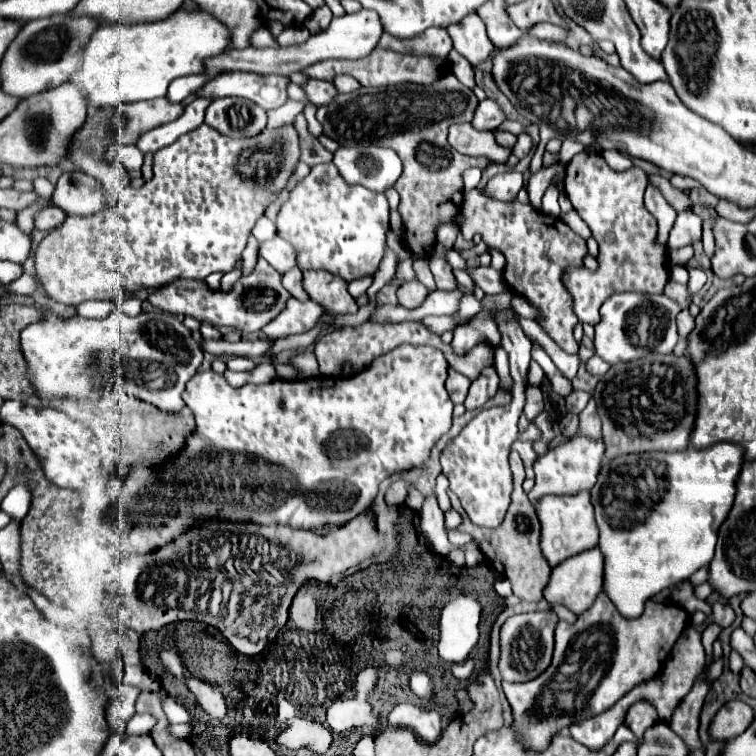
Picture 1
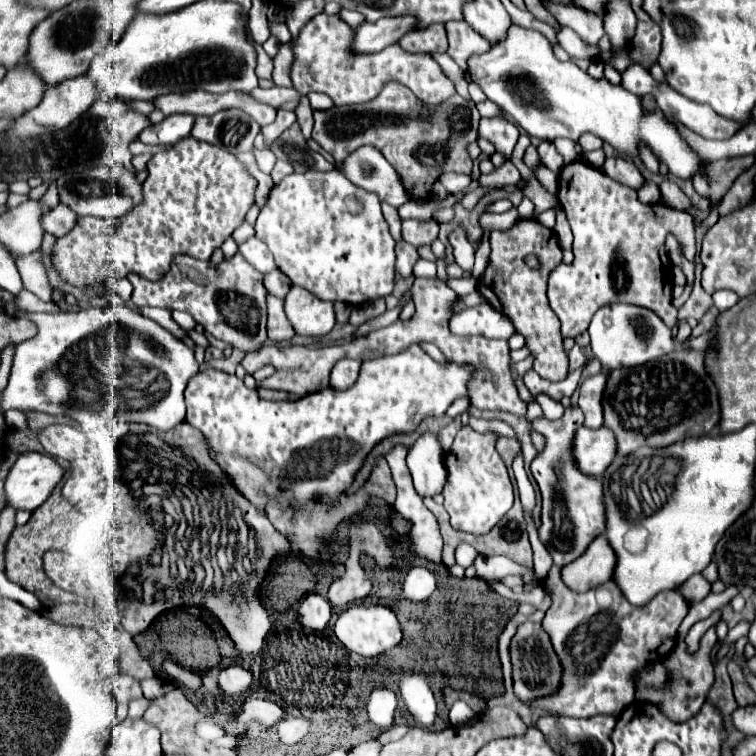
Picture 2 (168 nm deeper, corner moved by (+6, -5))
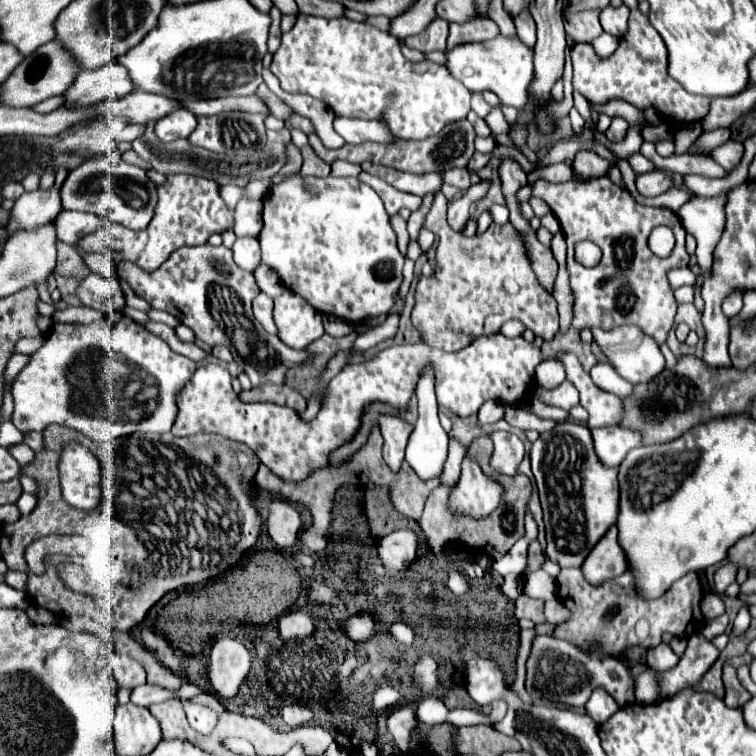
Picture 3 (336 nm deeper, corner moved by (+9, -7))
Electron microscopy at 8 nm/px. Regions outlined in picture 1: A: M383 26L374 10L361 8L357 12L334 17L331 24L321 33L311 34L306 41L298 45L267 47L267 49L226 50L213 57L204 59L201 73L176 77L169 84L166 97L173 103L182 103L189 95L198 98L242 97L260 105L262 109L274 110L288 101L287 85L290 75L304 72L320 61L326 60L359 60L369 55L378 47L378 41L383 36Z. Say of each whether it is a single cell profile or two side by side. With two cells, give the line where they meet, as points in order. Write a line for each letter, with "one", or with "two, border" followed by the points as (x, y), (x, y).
A: two, border (288, 76), (286, 74), (261, 74), (259, 72), (232, 70), (215, 76), (193, 93)

